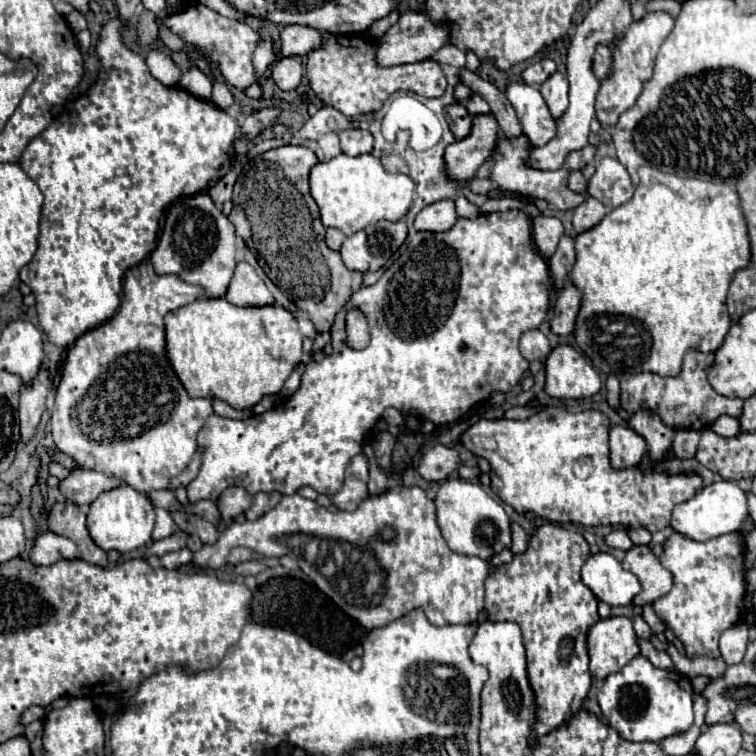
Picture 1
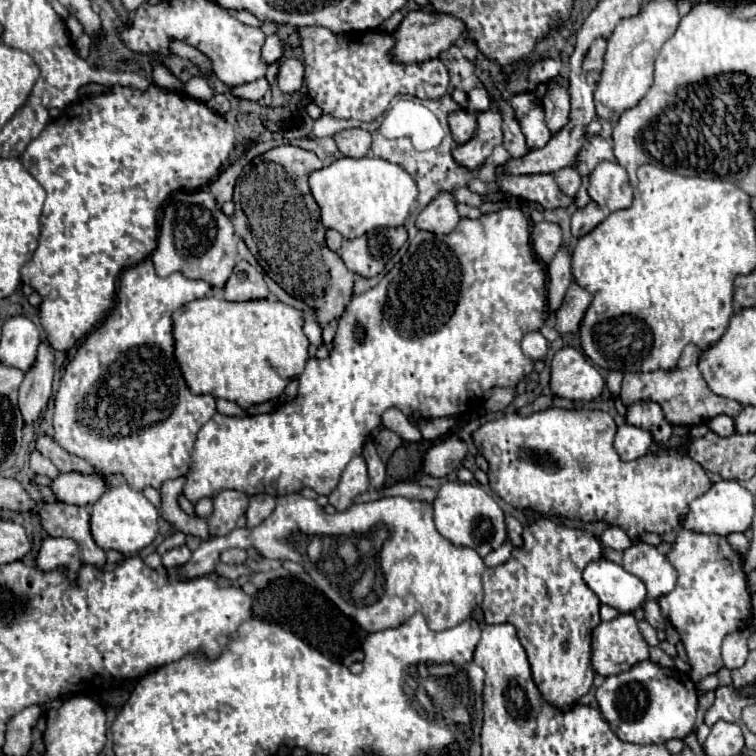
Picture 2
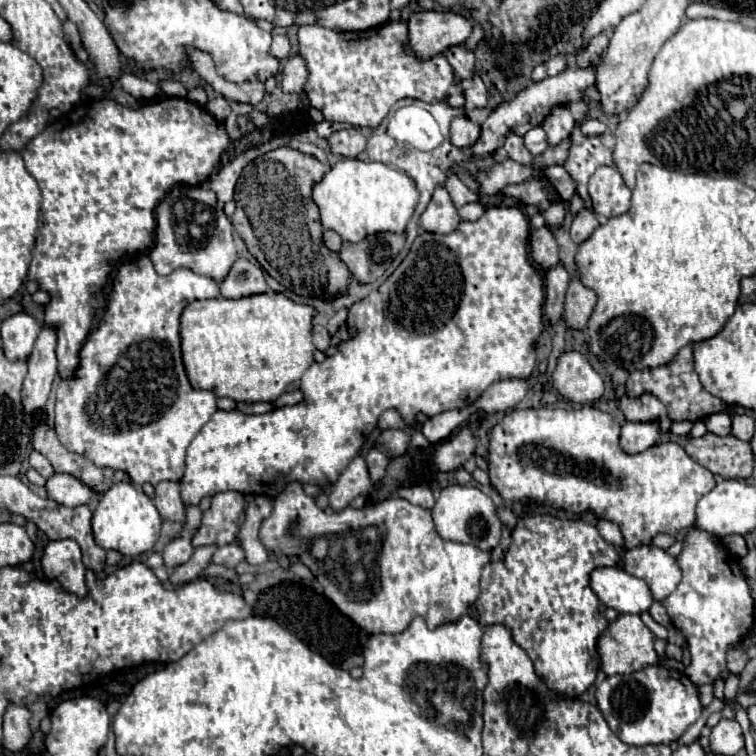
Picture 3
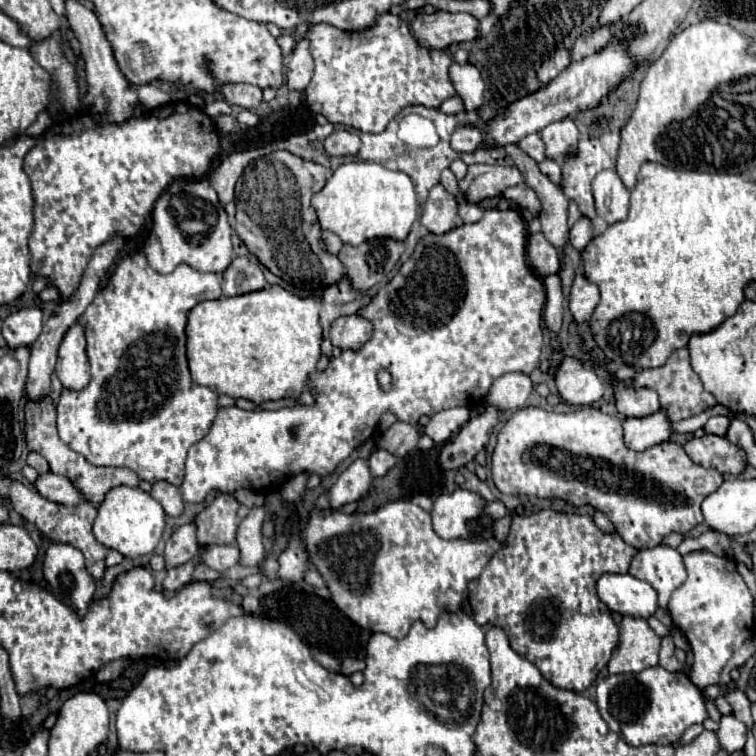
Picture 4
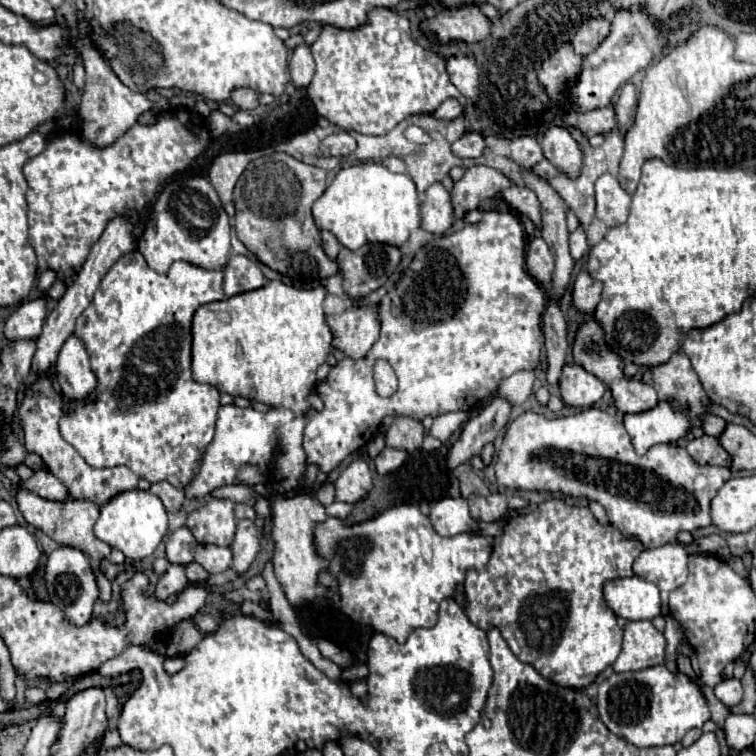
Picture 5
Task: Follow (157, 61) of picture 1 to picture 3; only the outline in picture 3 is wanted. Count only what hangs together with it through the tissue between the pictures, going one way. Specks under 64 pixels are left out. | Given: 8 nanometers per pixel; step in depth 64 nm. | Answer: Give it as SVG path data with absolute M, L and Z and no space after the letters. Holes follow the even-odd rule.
M172 80L172 82L164 82L160 88L162 88L164 94L170 96L170 98L184 98L184 96L188 94L188 90L186 90L180 82L176 82L176 80Z

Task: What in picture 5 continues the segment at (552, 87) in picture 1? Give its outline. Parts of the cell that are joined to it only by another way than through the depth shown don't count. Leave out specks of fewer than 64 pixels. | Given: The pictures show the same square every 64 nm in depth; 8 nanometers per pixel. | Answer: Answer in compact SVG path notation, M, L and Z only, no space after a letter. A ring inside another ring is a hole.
M550 128L544 134L542 140L542 150L544 158L552 162L560 172L566 176L580 176L580 164L582 164L582 152L572 138L572 128Z

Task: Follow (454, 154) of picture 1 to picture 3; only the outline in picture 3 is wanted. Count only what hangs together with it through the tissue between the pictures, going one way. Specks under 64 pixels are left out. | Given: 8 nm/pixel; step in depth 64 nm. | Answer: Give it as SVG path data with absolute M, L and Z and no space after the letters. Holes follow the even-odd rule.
M590 64L588 68L580 68L580 66L568 66L564 68L558 76L546 78L542 82L536 82L532 86L528 86L526 90L522 90L516 98L502 102L496 110L492 110L492 114L486 118L486 122L482 124L482 132L478 142L470 148L472 154L476 156L486 156L494 150L498 150L508 132L516 132L518 136L524 136L524 132L528 132L528 128L532 128L532 124L544 124L544 116L548 116L548 112L552 112L552 108L556 108L556 104L572 104L572 102L584 102L586 90L594 90L596 88L596 64Z

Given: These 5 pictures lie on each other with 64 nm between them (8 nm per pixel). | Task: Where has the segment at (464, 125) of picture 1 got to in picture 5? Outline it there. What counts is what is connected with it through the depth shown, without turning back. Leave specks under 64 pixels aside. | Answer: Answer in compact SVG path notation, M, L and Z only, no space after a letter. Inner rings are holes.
M468 132L468 134L464 134L462 138L458 138L452 144L452 152L456 156L460 156L460 158L476 158L476 156L482 156L484 148L486 148L486 142L476 132Z

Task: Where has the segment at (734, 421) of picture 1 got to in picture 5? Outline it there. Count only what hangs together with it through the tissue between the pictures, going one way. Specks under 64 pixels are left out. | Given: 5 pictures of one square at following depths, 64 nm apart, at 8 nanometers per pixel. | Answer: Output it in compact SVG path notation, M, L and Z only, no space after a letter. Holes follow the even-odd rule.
M712 414L704 416L704 422L702 422L704 434L708 434L708 436L720 436L722 430L724 430L724 426L726 426L726 422L722 418L712 416Z

